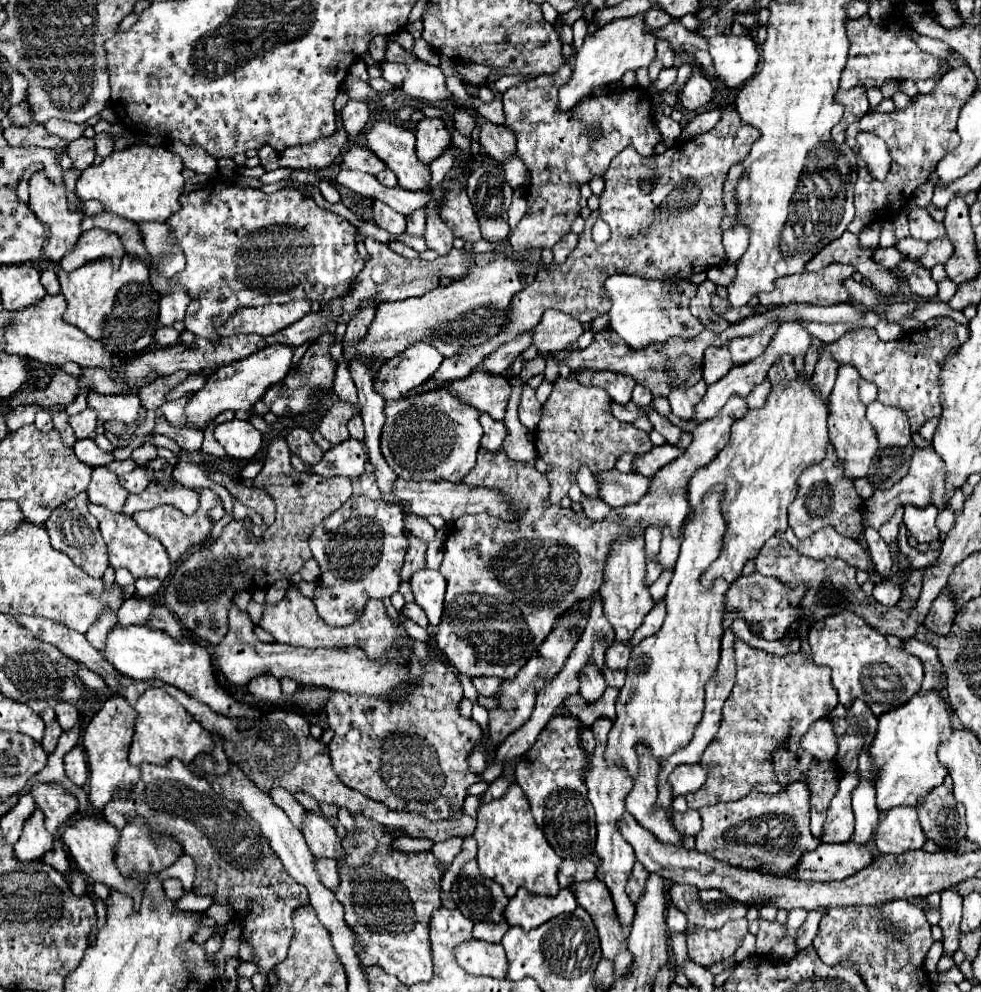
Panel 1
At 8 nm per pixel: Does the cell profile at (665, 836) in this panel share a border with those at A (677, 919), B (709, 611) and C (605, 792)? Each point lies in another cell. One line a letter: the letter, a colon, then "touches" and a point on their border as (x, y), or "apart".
A: apart
B: touches (637, 758)
C: touches (627, 795)

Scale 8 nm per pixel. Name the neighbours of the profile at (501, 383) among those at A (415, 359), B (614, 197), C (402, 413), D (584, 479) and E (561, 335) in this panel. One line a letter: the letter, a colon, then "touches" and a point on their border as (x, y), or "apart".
A: apart
B: touches (464, 378)
C: touches (463, 400)
D: apart
E: apart

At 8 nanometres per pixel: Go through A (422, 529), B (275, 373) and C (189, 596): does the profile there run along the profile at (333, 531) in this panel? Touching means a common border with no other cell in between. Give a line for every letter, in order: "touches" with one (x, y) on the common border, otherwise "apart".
A: touches (403, 523)
B: apart
C: touches (320, 524)

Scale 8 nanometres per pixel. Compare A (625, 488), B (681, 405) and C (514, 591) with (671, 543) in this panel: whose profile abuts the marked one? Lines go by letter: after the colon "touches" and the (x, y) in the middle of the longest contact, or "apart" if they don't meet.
A: apart
B: apart
C: touches (671, 530)

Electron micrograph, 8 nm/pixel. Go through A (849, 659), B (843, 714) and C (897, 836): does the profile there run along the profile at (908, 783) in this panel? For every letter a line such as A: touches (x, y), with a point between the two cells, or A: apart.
A: touches (899, 706)
B: touches (875, 732)
C: touches (899, 805)

